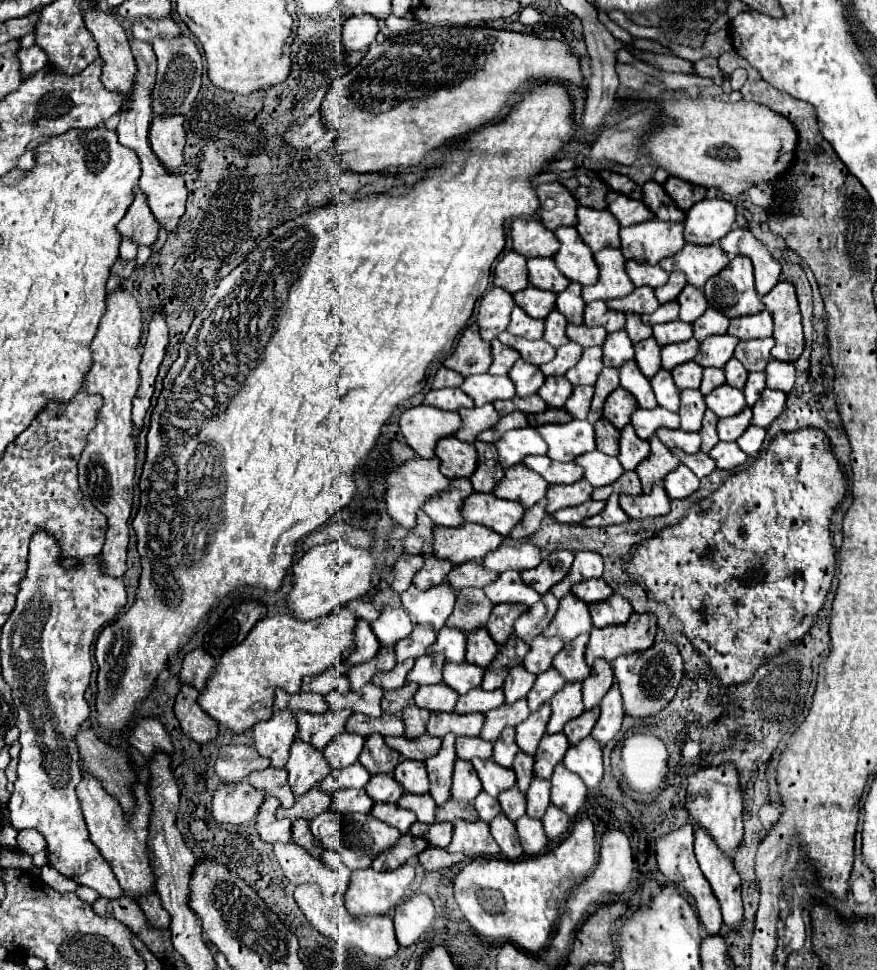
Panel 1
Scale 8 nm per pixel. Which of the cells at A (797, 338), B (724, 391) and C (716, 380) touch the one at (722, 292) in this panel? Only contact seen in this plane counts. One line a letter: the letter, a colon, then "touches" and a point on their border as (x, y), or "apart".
A: touches (763, 303)
B: apart
C: apart

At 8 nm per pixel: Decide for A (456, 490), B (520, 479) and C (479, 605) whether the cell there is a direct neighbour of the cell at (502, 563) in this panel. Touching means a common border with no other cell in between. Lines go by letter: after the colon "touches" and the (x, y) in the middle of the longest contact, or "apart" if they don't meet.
A: apart
B: apart
C: apart

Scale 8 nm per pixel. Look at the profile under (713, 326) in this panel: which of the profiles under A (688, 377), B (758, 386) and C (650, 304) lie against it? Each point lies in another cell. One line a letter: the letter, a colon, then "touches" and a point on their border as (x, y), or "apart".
A: apart
B: apart
C: apart

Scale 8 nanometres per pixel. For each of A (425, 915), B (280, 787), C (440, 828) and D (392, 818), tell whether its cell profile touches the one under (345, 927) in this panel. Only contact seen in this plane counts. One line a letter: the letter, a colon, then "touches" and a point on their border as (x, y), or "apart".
A: touches (395, 934)
B: apart
C: apart
D: apart

